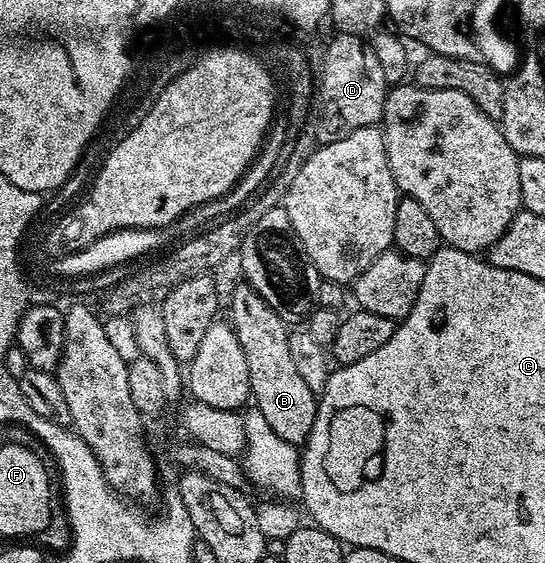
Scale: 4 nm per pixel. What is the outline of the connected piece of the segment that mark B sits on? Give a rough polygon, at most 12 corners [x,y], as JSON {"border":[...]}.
{"border":[[247,282],[230,326],[255,410],[303,445],[318,395],[302,381],[285,323]]}

